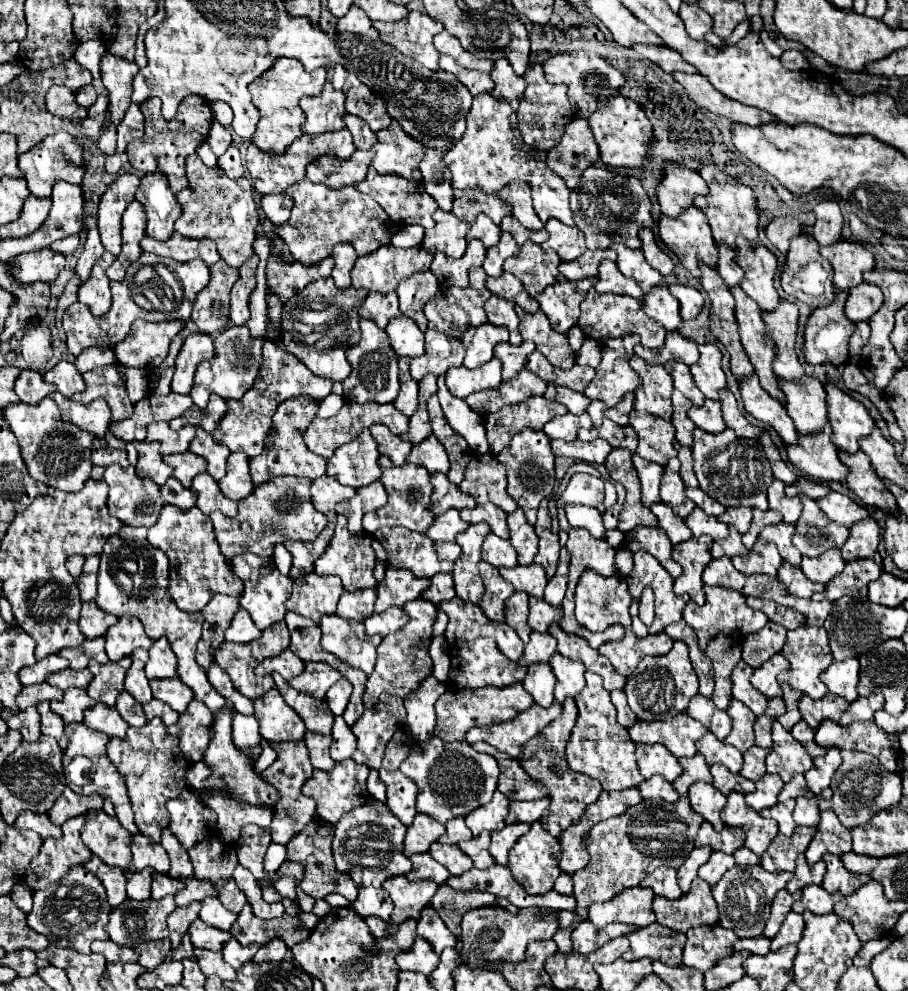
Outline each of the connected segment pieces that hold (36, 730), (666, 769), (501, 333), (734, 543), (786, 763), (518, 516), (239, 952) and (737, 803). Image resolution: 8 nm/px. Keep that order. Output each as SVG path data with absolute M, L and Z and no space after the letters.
M26 708L20 710L18 714L12 714L10 710L2 710L2 718L8 722L12 730L18 730L26 742L36 742L40 738L40 714L36 708Z
M662 744L636 746L636 760L644 778L664 776L668 782L674 782L674 778L682 774L678 760Z
M492 324L484 326L472 326L466 330L466 336L462 338L466 346L466 358L464 366L468 368L480 368L484 366L494 352L494 346L508 340L508 330Z
M730 528L730 536L724 540L716 540L712 544L712 556L720 558L720 556L746 556L748 550L742 544L742 536L740 532L736 532L736 528Z
M778 720L772 728L772 752L766 756L766 766L770 774L778 774L784 782L792 780L794 774L804 774L808 768L812 768L812 758L804 750L804 746L790 736L788 730L784 730Z
M520 508L508 514L508 526L510 526L510 542L518 552L518 564L522 566L532 564L538 552L538 536L534 528L526 522L524 512Z
M230 938L230 940L224 944L222 954L224 954L224 960L226 960L234 970L238 970L244 962L252 960L252 956L256 954L256 950L258 950L258 948L260 948L258 944L242 946L238 940L232 940L232 938Z
M730 792L728 804L722 810L722 818L728 826L738 826L744 830L744 834L746 834L744 846L750 848L752 852L756 852L758 856L760 856L760 852L764 852L768 848L768 844L778 834L778 824L774 820L762 818L756 810L752 810L744 802L744 794L740 794L740 792Z

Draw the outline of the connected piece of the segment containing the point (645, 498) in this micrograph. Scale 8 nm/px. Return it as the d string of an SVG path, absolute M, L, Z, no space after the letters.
M636 454L632 456L632 460L634 460L634 468L636 468L640 482L642 482L642 504L646 508L650 508L652 504L660 502L658 488L660 488L660 480L664 476L664 466L650 462L650 460L644 460Z

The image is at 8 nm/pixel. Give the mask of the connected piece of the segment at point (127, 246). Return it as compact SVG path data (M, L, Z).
M134 200L128 204L124 216L122 216L122 252L116 258L116 262L106 270L110 280L122 280L126 274L126 268L138 260L142 254L140 250L140 240L144 238L144 206Z

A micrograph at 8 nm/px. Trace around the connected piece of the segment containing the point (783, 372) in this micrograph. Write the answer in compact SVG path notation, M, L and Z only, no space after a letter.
M780 300L776 312L762 312L766 330L776 342L774 372L784 380L802 380L806 370L796 354L796 332L798 332L798 306Z

